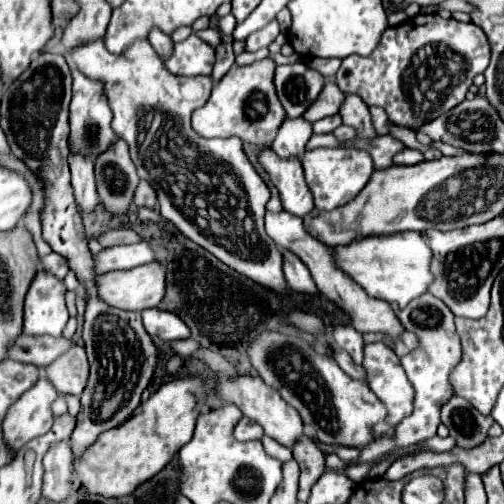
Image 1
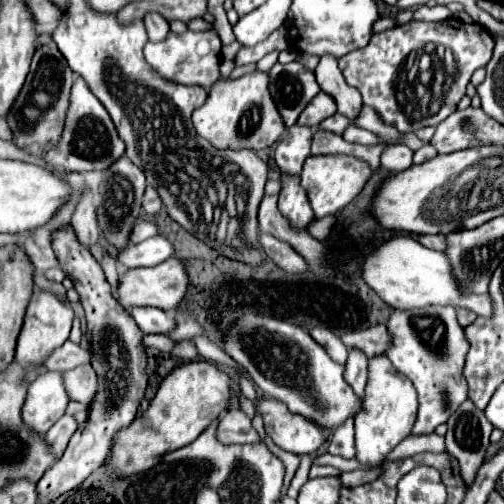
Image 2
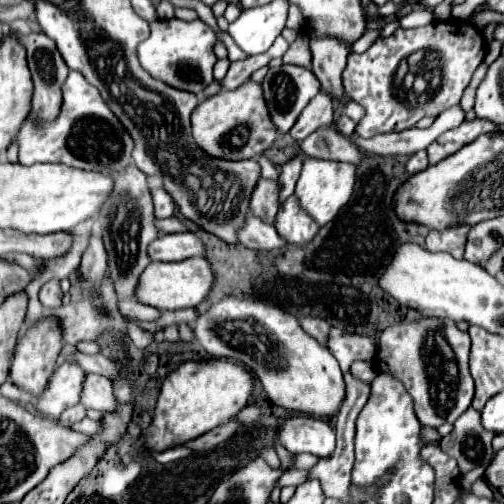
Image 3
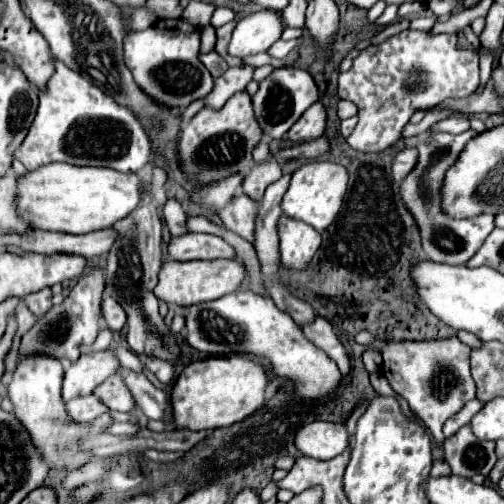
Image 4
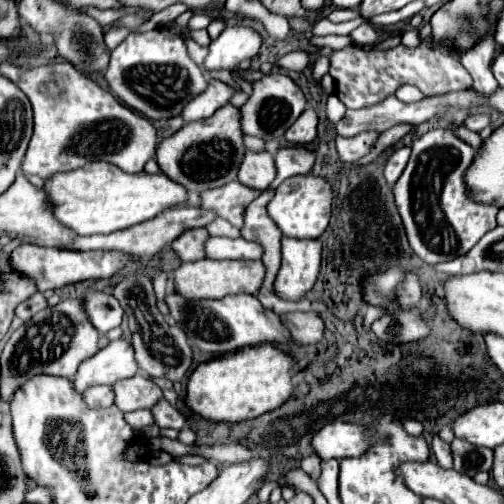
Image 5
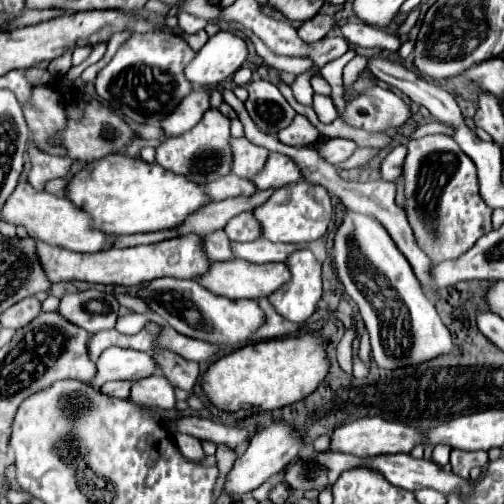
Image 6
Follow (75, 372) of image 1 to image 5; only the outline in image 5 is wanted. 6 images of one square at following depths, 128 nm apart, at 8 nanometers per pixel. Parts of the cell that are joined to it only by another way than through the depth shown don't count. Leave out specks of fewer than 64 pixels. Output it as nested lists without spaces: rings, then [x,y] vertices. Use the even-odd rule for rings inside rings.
[[[134,374],[132,378],[118,380],[112,384],[114,404],[122,412],[138,410],[138,408],[152,408],[158,398],[162,398],[162,390],[142,374]]]

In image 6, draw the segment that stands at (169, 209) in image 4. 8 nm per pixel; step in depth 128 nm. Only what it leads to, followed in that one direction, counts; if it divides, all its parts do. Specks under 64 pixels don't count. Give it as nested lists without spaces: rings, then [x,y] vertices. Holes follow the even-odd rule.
[[[224,230],[218,232],[210,232],[206,236],[200,238],[204,256],[208,256],[208,260],[230,260],[232,252],[230,252],[230,240],[226,236]]]

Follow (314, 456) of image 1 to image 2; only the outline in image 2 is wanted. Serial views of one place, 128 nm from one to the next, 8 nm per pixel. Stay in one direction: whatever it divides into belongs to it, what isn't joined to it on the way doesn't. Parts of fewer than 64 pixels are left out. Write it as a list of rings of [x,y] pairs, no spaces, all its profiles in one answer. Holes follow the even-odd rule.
[[[304,454],[302,460],[300,460],[300,466],[298,466],[298,470],[296,470],[296,474],[294,474],[292,482],[290,482],[290,488],[288,488],[288,496],[290,496],[290,498],[298,498],[300,488],[302,488],[302,486],[306,484],[306,480],[308,480],[310,466],[312,466],[312,458],[310,458],[308,454]]]

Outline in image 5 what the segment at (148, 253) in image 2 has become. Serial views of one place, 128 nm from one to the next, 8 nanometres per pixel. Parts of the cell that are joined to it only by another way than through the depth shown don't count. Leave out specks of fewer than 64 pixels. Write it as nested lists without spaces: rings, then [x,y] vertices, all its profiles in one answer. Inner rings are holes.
[[[210,236],[204,242],[206,258],[212,260],[260,260],[262,248],[244,238],[214,238]]]

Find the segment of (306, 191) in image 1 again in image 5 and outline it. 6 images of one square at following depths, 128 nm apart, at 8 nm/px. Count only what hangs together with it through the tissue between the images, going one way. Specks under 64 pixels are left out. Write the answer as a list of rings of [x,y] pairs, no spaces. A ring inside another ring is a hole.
[[[282,236],[282,266],[276,276],[276,294],[284,300],[300,300],[312,290],[320,272],[320,240]]]

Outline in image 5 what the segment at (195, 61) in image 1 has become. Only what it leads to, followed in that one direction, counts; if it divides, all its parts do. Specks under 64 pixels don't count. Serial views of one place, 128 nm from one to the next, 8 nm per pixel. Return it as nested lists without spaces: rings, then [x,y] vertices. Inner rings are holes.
[[[170,28],[132,32],[118,48],[112,50],[106,82],[128,108],[150,120],[178,116],[182,108],[208,86],[200,66],[188,56],[186,42]]]

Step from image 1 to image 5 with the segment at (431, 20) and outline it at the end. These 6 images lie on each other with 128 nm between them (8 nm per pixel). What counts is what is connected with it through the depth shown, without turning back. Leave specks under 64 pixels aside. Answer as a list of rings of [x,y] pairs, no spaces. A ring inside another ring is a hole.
[[[430,38],[418,48],[408,48],[404,44],[388,50],[364,50],[360,46],[348,46],[344,50],[320,48],[320,54],[332,58],[330,74],[336,80],[336,96],[350,108],[368,108],[372,104],[380,104],[384,98],[394,96],[402,84],[412,84],[426,96],[472,88],[472,76],[460,64],[460,60],[442,54],[442,50]],[[366,130],[366,132],[360,132],[358,136],[352,136],[352,138],[338,136],[336,150],[344,162],[356,162],[374,148],[378,136],[380,136],[380,132],[376,132],[376,130]]]

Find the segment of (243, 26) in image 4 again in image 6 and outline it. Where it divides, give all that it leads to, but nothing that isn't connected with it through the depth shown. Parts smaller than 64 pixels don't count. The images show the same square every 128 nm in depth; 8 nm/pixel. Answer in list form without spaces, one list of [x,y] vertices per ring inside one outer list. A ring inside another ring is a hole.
[[[220,30],[202,46],[184,74],[188,74],[192,84],[214,88],[230,78],[244,64],[246,56],[248,48],[244,38],[230,30]]]

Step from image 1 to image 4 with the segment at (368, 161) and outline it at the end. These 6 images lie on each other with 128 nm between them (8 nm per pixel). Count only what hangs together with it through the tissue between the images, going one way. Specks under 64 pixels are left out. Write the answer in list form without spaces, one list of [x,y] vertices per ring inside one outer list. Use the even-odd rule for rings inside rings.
[[[308,162],[292,174],[290,188],[288,188],[286,196],[282,198],[282,212],[290,218],[308,222],[318,232],[322,232],[336,218],[336,214],[342,206],[346,188],[348,188],[348,172],[344,166],[334,164],[334,162]]]

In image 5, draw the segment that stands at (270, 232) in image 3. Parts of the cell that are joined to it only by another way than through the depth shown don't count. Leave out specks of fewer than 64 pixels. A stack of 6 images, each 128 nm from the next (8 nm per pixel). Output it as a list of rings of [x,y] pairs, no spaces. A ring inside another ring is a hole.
[[[240,182],[226,184],[224,188],[214,188],[208,192],[202,192],[202,208],[214,210],[220,218],[228,220],[232,226],[242,228],[244,226],[244,208],[260,196],[260,192],[252,188],[244,188]]]

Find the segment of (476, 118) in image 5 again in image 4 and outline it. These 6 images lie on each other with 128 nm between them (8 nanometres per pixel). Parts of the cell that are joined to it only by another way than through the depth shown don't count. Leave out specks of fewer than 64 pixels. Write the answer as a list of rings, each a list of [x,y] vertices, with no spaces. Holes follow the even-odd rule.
[[[458,114],[458,116],[450,116],[450,118],[446,118],[446,120],[438,122],[438,124],[434,124],[430,130],[432,130],[432,134],[436,134],[436,132],[452,132],[452,134],[460,134],[460,132],[464,132],[464,130],[468,130],[468,128],[470,128],[468,116]]]

